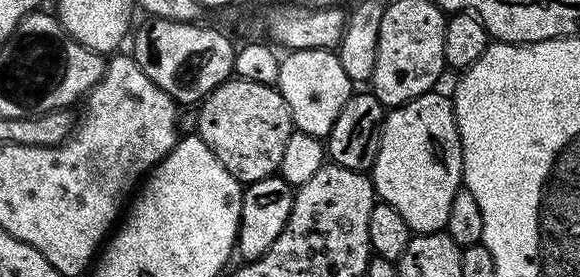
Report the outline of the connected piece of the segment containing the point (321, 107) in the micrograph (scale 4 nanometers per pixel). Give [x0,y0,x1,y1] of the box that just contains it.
[277,50,353,139]

